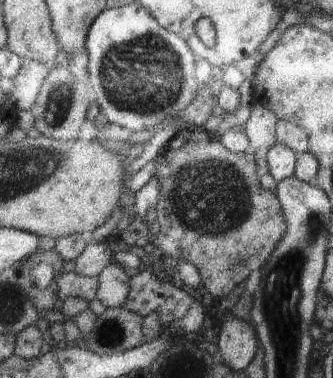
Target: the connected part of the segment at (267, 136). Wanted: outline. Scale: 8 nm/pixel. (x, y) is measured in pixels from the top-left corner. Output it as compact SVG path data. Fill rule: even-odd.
M257 103L251 118L245 124L245 131L250 140L250 150L270 150L278 143L276 128L279 120L273 112Z

